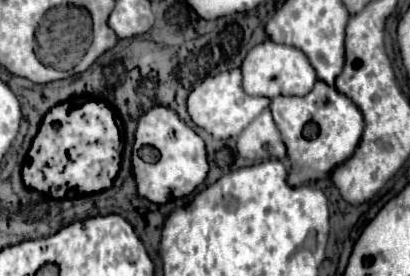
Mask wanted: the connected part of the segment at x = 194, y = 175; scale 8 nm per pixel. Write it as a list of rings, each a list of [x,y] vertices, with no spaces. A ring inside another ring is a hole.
[[[152,107],[150,111],[146,111],[146,115],[138,119],[132,169],[134,169],[134,179],[138,183],[140,197],[146,197],[152,203],[166,203],[172,199],[186,197],[200,183],[204,183],[208,173],[204,141],[186,123],[182,123],[174,111],[166,107]],[[144,145],[158,149],[160,159],[156,163],[146,163],[138,157],[138,149]]]

